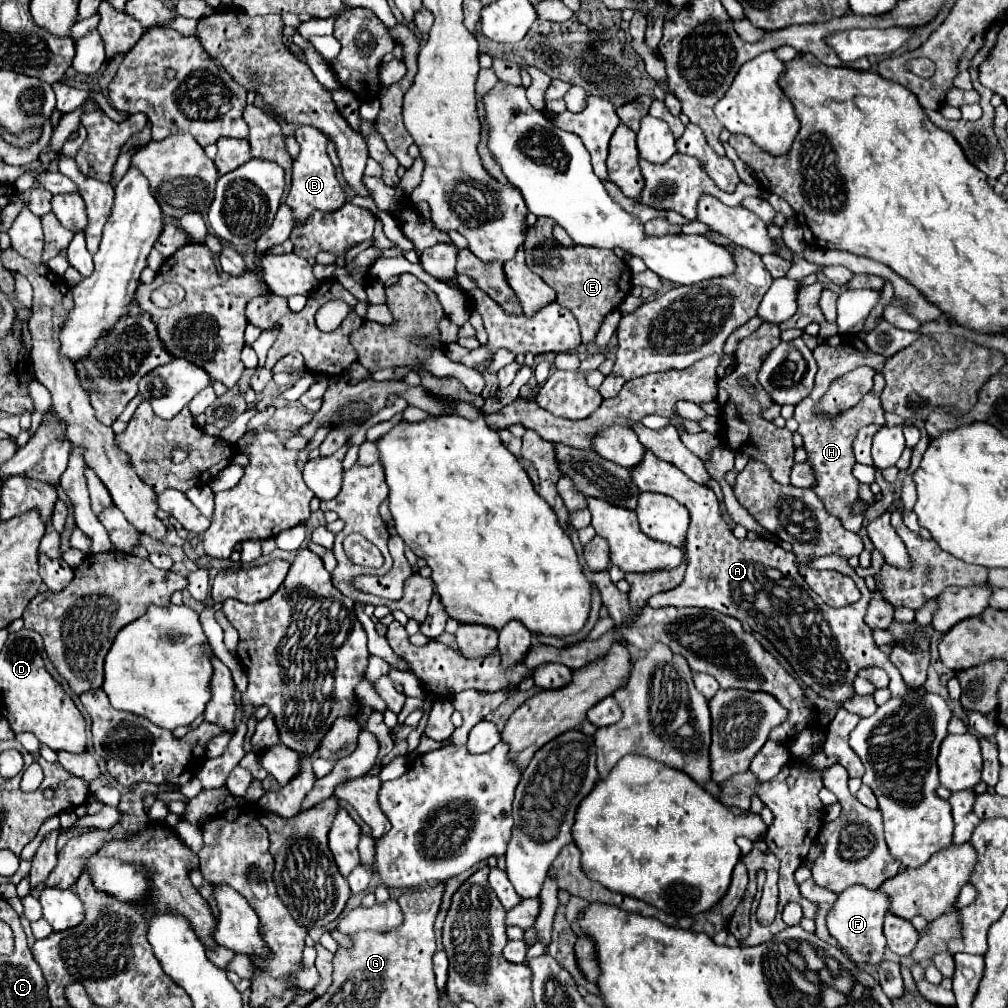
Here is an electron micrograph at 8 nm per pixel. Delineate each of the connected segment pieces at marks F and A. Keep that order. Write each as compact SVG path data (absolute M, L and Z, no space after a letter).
M852 885L840 893L836 905L828 913L828 931L854 963L880 963L886 949L882 921L888 909L890 897L886 897L886 893L880 889L864 889L864 885Z
M646 449L642 465L628 469L632 481L640 491L666 493L680 501L690 511L690 527L686 535L688 551L688 569L684 581L666 593L656 593L646 601L650 607L706 607L720 611L724 615L736 617L742 623L748 623L752 631L762 633L774 647L790 661L804 685L812 687L818 695L826 699L844 703L854 695L852 681L862 667L880 667L890 677L892 697L906 697L912 689L904 683L898 669L890 663L888 655L878 649L872 637L872 629L866 625L864 615L870 601L870 591L848 565L844 557L818 557L810 563L816 569L834 569L854 579L862 597L848 607L828 607L822 599L808 589L794 553L784 551L776 541L758 537L756 541L738 541L732 531L726 527L718 499L712 489L694 483L684 471L674 463L658 459L652 451Z

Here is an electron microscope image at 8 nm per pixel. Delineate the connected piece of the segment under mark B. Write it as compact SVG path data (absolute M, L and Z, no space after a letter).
M300 125L300 127L296 127L296 141L300 143L300 153L292 165L292 185L290 185L286 203L294 209L296 223L302 223L316 209L334 211L334 209L342 207L346 203L346 193L342 191L342 187L336 179L334 165L330 163L330 157L326 153L328 137L320 129L314 129L310 125Z

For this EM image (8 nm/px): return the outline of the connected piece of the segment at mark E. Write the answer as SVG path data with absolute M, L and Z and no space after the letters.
M540 217L536 225L528 227L524 241L526 265L556 291L556 301L574 313L580 323L582 341L592 343L602 319L610 311L616 311L624 297L630 293L632 271L624 263L624 259L616 257L610 249L606 251L590 245L572 245L570 249L566 249L564 245L558 245L552 235L554 225L556 223L552 219Z

